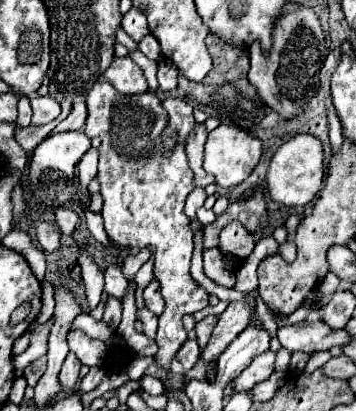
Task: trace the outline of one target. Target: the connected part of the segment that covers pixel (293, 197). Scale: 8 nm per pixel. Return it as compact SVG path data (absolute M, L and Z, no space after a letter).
M310 133L296 135L284 145L280 145L266 173L266 185L270 197L288 207L308 205L320 191L322 181L324 181L324 149L322 149L322 141Z

